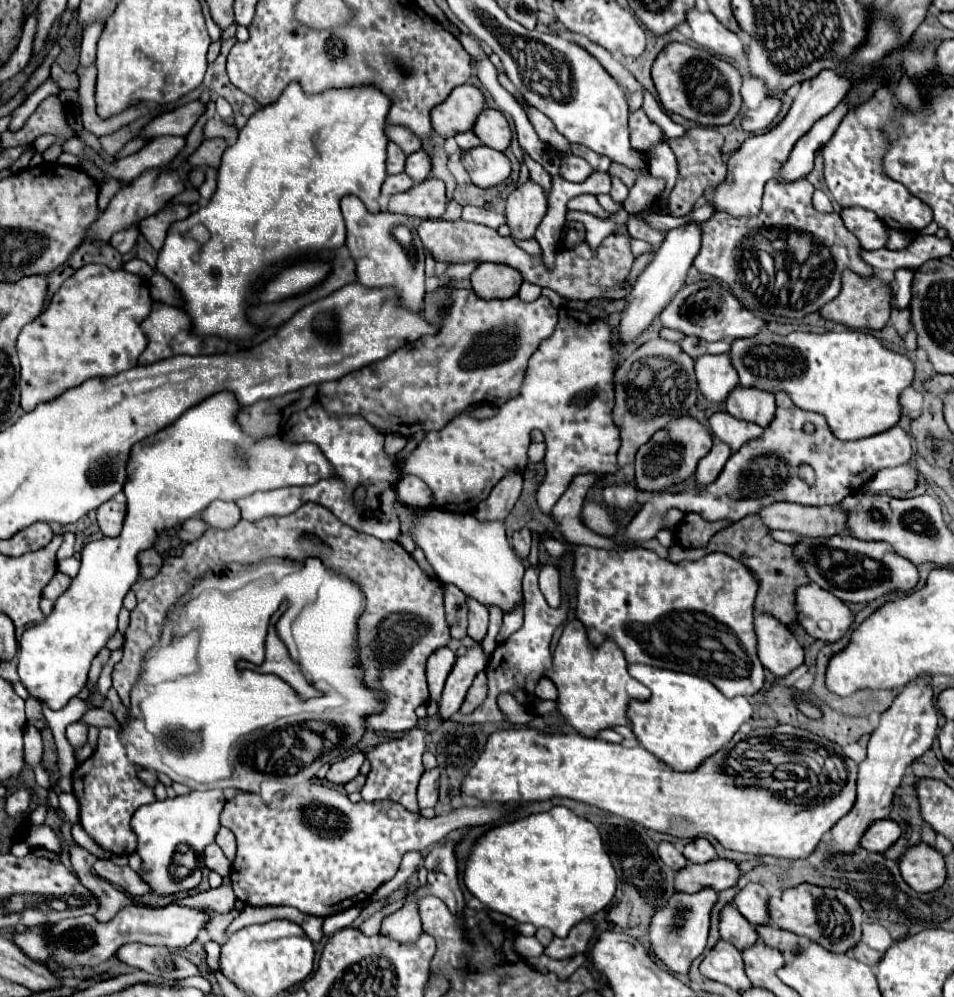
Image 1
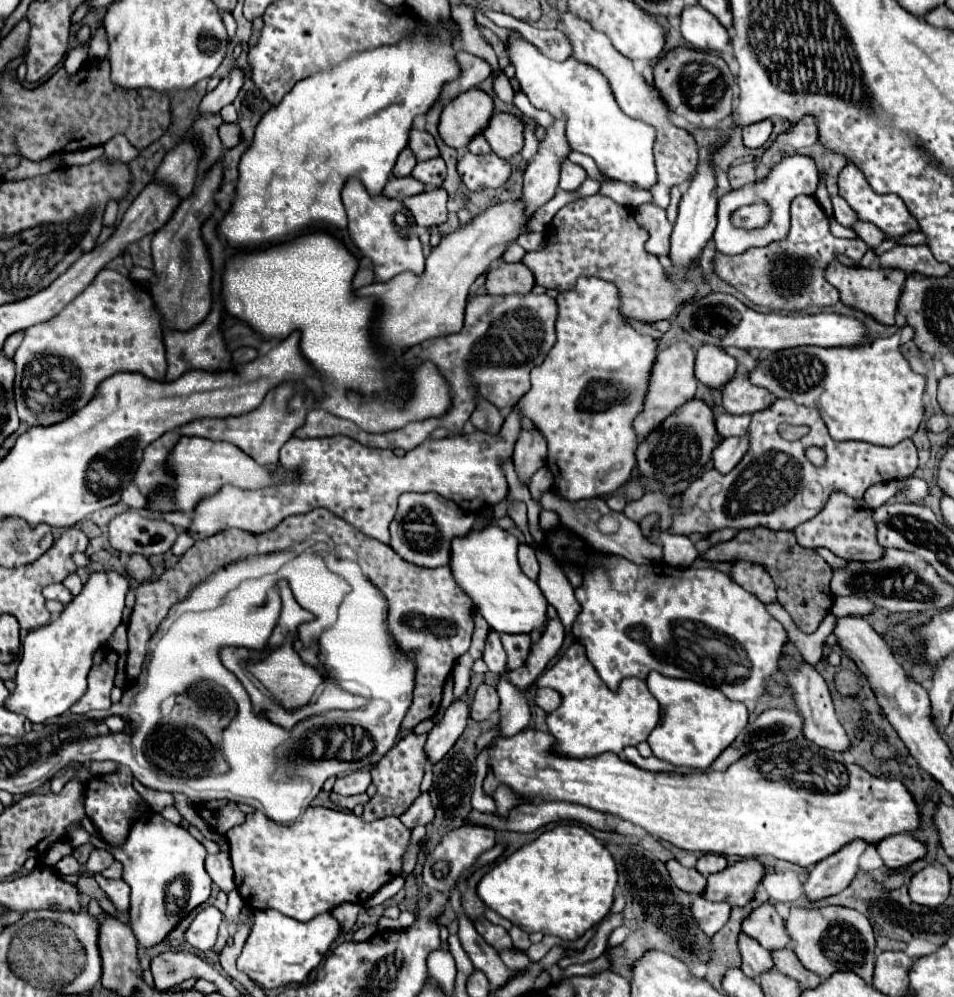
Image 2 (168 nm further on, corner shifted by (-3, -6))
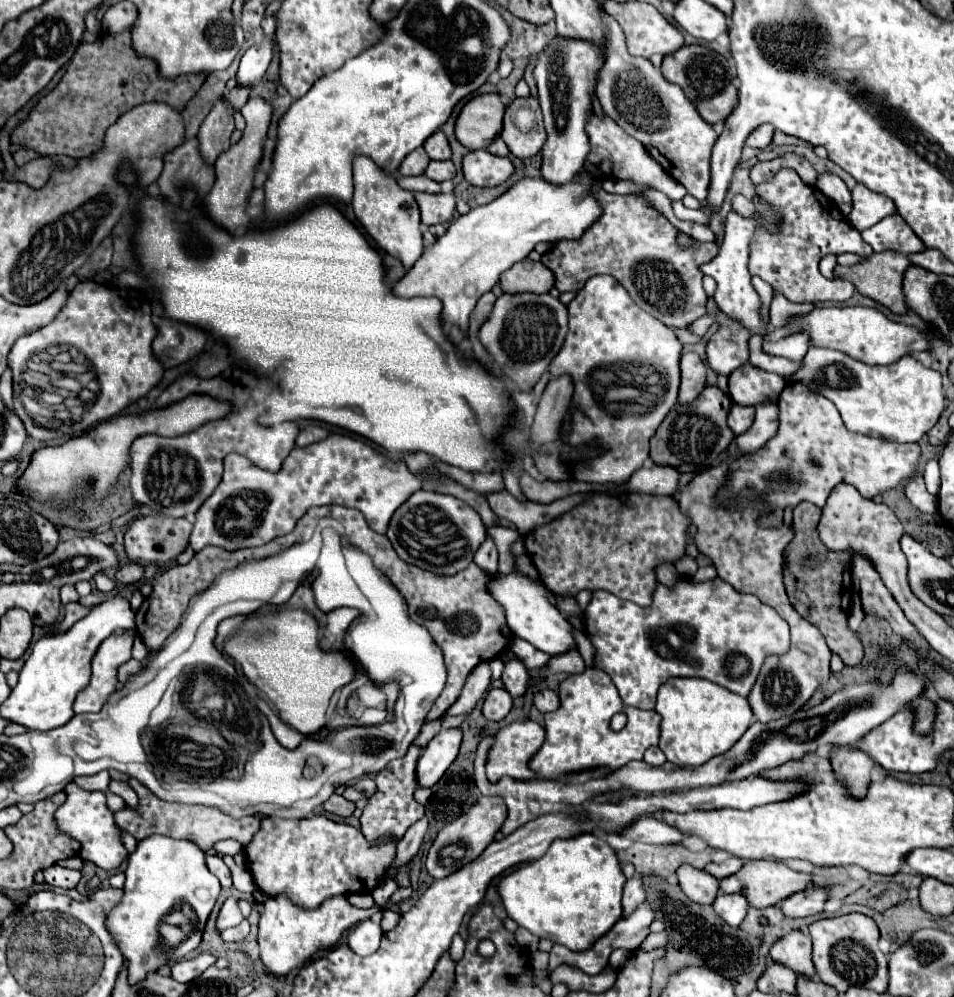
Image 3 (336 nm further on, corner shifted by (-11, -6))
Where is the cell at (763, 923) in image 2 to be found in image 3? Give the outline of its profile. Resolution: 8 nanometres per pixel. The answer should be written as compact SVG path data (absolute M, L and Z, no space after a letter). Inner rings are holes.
M792 929L790 933L782 935L772 947L770 947L770 957L776 963L782 963L790 967L798 975L808 975L814 977L814 965L812 965L812 941L810 935L806 935L800 929Z

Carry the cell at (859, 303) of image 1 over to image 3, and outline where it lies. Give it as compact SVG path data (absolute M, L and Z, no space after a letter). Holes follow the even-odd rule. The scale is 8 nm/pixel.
M884 251L884 253L872 253L870 257L866 257L862 263L858 265L852 265L852 267L834 267L834 277L836 279L846 279L846 281L852 281L852 285L856 287L858 293L874 299L876 303L888 307L892 313L900 315L900 309L902 309L902 315L906 313L906 301L904 301L904 293L902 293L902 277L904 277L904 271L910 267L910 261L908 257L896 253L896 251Z

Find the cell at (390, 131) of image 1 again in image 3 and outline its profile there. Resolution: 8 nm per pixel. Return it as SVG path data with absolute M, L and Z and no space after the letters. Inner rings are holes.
M436 131L434 135L430 135L424 145L422 145L428 153L430 159L450 159L450 145L448 145L448 139L442 131Z

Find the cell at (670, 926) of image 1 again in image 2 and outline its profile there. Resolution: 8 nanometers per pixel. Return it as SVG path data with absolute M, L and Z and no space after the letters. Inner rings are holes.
M696 897L692 903L692 915L708 937L712 937L716 931L720 931L726 925L730 909L732 907L728 903L714 903L702 897Z

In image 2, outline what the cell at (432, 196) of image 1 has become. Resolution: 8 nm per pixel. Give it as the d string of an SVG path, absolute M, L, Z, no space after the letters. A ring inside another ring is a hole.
M440 187L434 191L424 191L420 195L412 195L412 197L404 199L404 205L414 215L416 225L434 227L434 225L442 225L446 221L446 213L448 213L446 201L448 201L448 193Z

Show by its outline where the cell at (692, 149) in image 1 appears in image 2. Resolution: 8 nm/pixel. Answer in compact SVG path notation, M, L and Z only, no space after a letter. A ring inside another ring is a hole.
M740 163L740 165L742 165L740 171L734 171L734 169L728 171L732 189L740 189L740 187L744 187L744 185L752 185L752 183L756 181L756 177L752 177L752 165L750 165L750 163ZM746 165L748 165L748 169L746 169Z

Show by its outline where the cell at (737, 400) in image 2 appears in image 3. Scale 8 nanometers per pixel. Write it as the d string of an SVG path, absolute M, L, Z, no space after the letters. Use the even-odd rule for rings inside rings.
M750 363L742 365L728 377L728 391L734 403L744 407L758 407L778 399L786 381L776 373L766 373Z

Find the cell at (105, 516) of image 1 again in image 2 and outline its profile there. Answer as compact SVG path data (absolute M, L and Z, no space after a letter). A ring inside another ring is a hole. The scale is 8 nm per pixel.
M138 511L116 515L108 527L110 545L120 553L138 553L144 557L164 555L176 541L178 531L174 525L160 517L146 517Z

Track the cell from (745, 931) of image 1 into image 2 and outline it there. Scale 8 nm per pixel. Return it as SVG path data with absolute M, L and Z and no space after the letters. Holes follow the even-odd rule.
M742 933L738 937L738 945L740 945L740 953L742 953L742 971L744 971L744 975L758 981L762 973L772 971L772 967L774 967L772 955L768 951L764 951L764 947L760 947L760 943L756 943L754 939L748 939Z

